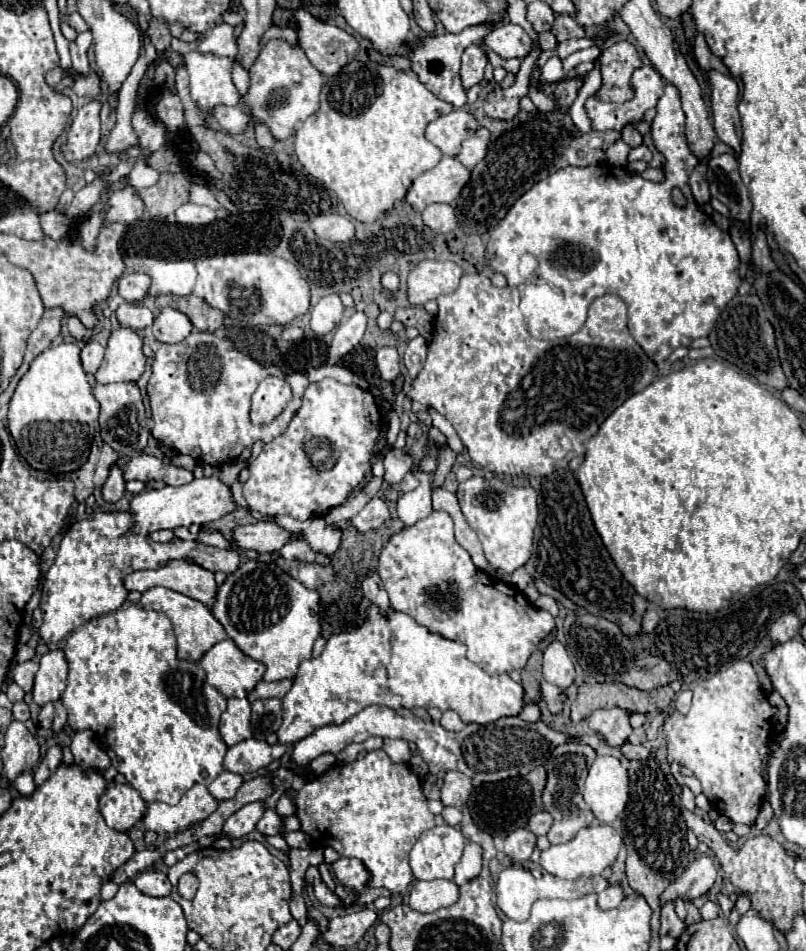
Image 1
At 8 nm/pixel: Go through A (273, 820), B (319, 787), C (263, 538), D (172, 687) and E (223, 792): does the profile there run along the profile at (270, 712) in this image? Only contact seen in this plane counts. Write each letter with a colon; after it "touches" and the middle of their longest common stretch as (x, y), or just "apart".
A: apart
B: apart
C: apart
D: apart
E: apart

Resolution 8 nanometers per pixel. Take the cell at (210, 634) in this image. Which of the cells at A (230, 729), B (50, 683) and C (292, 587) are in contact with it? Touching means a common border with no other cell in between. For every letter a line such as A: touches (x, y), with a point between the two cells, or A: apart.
A: apart
B: apart
C: touches (218, 621)

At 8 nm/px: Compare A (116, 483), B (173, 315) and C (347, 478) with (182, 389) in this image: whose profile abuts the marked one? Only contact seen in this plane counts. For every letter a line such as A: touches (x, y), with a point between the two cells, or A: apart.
A: apart
B: touches (177, 342)
C: touches (281, 433)

